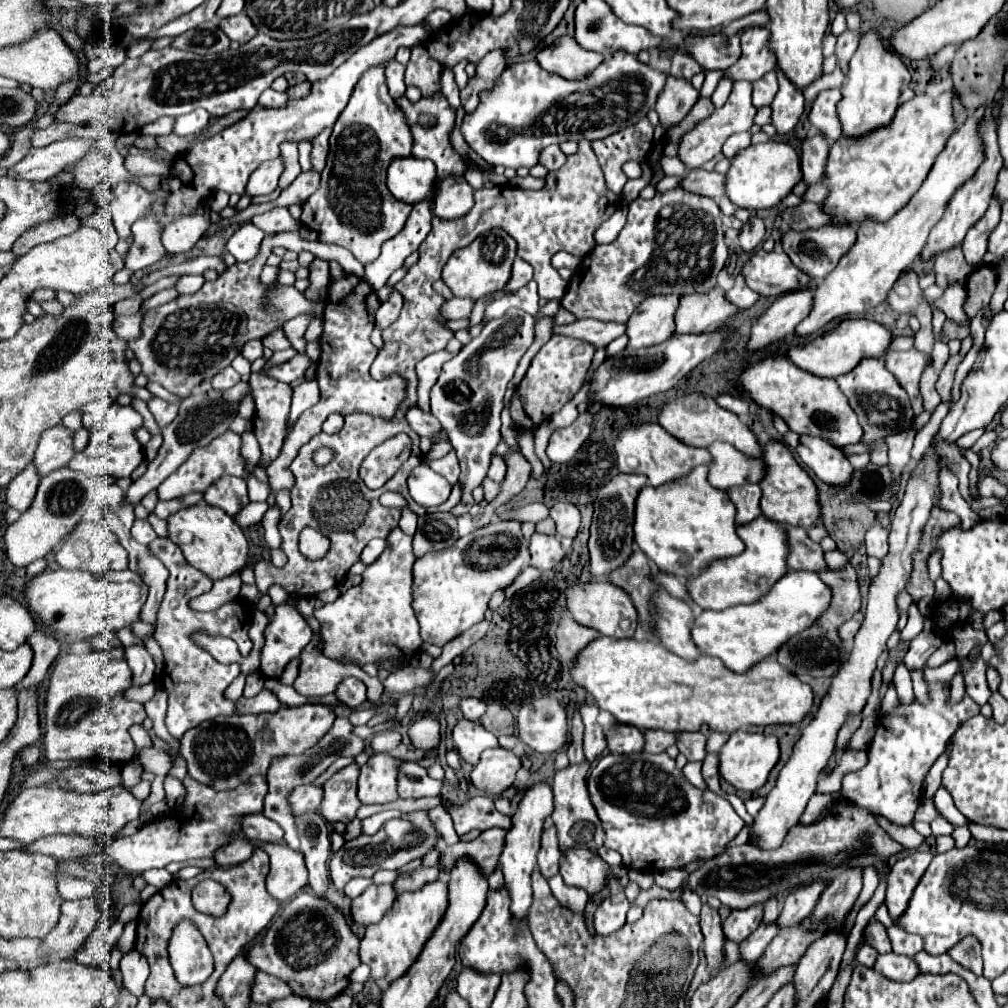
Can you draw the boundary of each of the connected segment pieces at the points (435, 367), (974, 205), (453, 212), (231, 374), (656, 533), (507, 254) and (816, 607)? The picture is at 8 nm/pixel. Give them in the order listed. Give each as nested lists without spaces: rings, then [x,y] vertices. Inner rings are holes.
[[[447,351],[433,353],[433,355],[425,357],[421,363],[417,363],[417,375],[419,375],[419,389],[417,389],[419,401],[417,403],[419,403],[419,409],[421,411],[427,411],[427,413],[431,411],[429,409],[429,391],[435,385],[443,363],[447,361],[447,359],[439,359],[439,355],[449,355],[449,353]]]
[[[987,109],[987,117],[979,125],[979,131],[981,131],[981,137],[983,137],[983,143],[985,143],[985,161],[977,169],[977,173],[973,175],[973,179],[969,179],[969,183],[965,183],[965,187],[961,187],[961,191],[957,191],[953,195],[953,199],[949,201],[949,207],[947,207],[943,219],[937,223],[937,227],[933,227],[931,235],[927,239],[927,245],[921,251],[921,255],[919,255],[919,259],[923,263],[927,263],[929,259],[937,257],[943,251],[949,251],[949,249],[961,245],[965,233],[985,215],[985,211],[987,211],[987,207],[991,203],[993,187],[995,187],[995,181],[997,181],[997,173],[1001,169],[1001,153],[997,151],[997,121],[993,119],[991,109]]]
[[[445,179],[433,199],[433,215],[439,219],[459,219],[473,207],[473,189],[465,179]]]
[[[227,367],[225,371],[217,373],[217,375],[211,379],[211,383],[213,383],[213,389],[215,389],[215,391],[231,389],[231,387],[233,387],[233,385],[237,385],[239,381],[241,381],[241,377],[239,377],[239,373],[237,373],[233,367]]]
[[[695,467],[689,471],[685,477],[679,477],[675,481],[669,481],[661,487],[643,487],[637,495],[635,501],[635,541],[643,549],[643,553],[657,565],[661,571],[669,571],[673,575],[689,577],[689,575],[699,575],[703,567],[711,559],[721,559],[721,557],[731,557],[739,555],[745,545],[735,533],[735,505],[731,503],[729,495],[721,489],[715,489],[707,481],[707,467]]]
[[[491,229],[489,233],[479,235],[469,247],[457,249],[447,265],[443,267],[443,281],[451,289],[453,297],[467,297],[471,301],[479,301],[485,295],[503,291],[507,281],[511,279],[511,267],[515,259],[517,243],[503,229]]]
[[[789,571],[755,603],[737,605],[725,611],[703,611],[691,623],[693,643],[699,647],[701,655],[717,657],[725,663],[727,669],[741,673],[747,671],[753,663],[773,655],[777,647],[807,627],[811,627],[829,605],[831,591],[825,583],[807,571]]]

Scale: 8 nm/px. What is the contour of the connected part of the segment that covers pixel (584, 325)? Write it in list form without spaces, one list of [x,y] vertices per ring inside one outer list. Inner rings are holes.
[[[581,319],[571,325],[563,327],[553,327],[553,333],[565,333],[569,337],[583,339],[587,343],[593,343],[593,347],[605,347],[613,339],[625,333],[625,323],[615,323],[615,321],[597,321],[597,319]]]

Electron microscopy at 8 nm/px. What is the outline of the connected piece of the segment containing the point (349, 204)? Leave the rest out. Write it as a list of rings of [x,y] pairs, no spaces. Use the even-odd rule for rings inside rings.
[[[375,65],[357,81],[353,95],[339,115],[331,133],[331,151],[321,171],[321,187],[303,203],[301,223],[317,231],[319,241],[349,249],[363,265],[377,259],[381,245],[395,237],[411,205],[389,195],[385,187],[385,167],[391,157],[409,157],[413,147],[411,127],[385,87],[385,65]]]

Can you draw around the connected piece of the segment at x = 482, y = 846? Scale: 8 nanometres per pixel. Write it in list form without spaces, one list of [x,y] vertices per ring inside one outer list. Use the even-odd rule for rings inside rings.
[[[493,827],[493,829],[483,831],[473,841],[467,841],[467,843],[459,841],[457,845],[445,847],[441,861],[439,861],[439,867],[449,871],[453,867],[453,863],[457,861],[457,857],[467,855],[467,857],[475,859],[475,863],[481,867],[483,875],[489,877],[499,867],[499,857],[501,857],[503,845],[505,845],[505,833],[507,833],[505,829]]]

